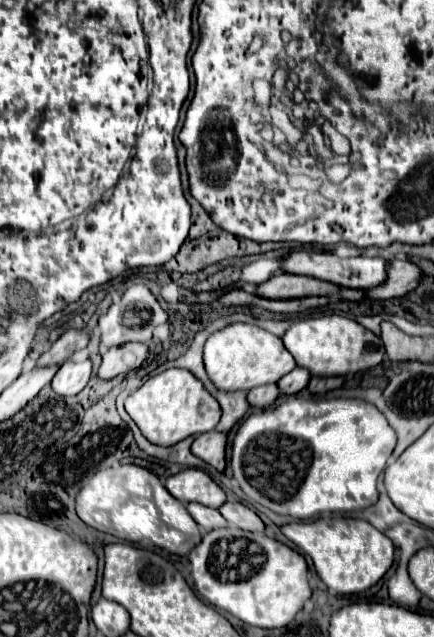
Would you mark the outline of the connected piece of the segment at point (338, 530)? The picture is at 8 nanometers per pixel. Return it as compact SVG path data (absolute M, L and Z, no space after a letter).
M319 518L315 522L291 522L281 532L313 558L319 578L327 588L339 594L355 594L377 584L395 560L393 542L373 528L367 520L357 518Z

